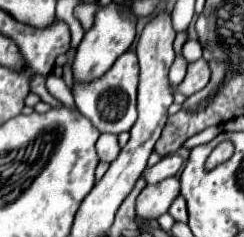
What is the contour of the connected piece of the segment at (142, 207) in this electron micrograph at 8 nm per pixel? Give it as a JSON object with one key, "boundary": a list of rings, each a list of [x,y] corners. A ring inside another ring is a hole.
{"boundary":[[[171,176],[159,184],[149,184],[137,198],[137,218],[141,220],[155,220],[165,214],[171,202],[179,196],[179,178]]]}

